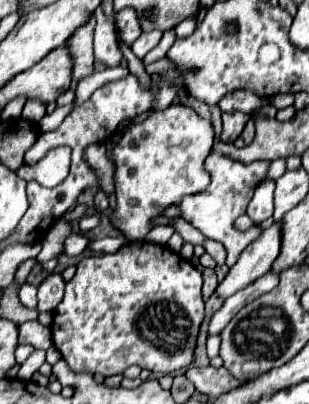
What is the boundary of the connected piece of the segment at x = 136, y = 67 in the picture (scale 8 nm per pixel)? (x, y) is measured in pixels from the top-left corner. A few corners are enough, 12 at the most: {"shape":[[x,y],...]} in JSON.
{"shape":[[119,43],[125,59],[129,61],[129,71],[139,75],[139,79],[150,81],[143,63],[133,55],[129,47]]}

